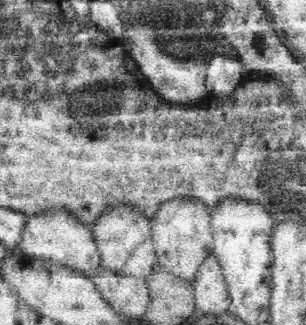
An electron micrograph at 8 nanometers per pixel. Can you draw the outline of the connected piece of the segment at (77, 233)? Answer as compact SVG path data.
M64 206L44 208L38 214L27 216L17 250L30 258L38 257L41 260L68 265L78 271L84 271L88 276L91 270L100 264L98 247L90 234L90 226Z

